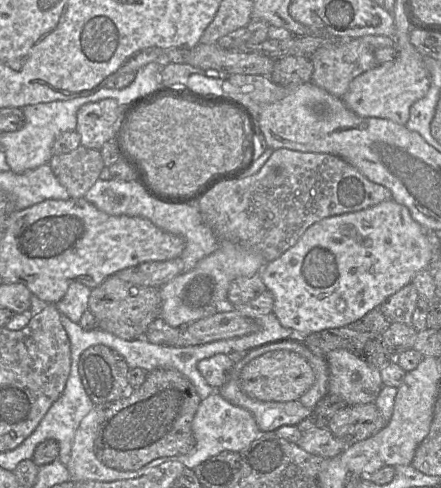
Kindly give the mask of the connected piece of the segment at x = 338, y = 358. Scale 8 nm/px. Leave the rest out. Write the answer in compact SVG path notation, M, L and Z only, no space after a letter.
M335 349L325 358L329 368L329 394L339 396L348 406L375 402L383 387L380 369L346 349Z

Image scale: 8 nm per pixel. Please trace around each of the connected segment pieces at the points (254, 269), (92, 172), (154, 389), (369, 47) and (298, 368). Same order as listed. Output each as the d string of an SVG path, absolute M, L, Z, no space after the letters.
M220 240L216 251L200 260L192 270L179 274L160 288L162 298L160 317L170 327L184 328L192 322L220 311L230 311L232 307L230 302L227 302L230 284L239 277L251 277L261 273L266 264L261 254L239 243Z
M82 145L69 153L53 155L49 165L71 198L84 197L105 166L99 150Z
M157 369L148 373L145 382L136 390L106 407L94 441L94 451L105 466L119 471L138 470L156 458L186 455L193 452L196 440L192 422L202 399L191 381L174 369Z
M366 35L352 40L341 40L334 46L320 48L310 57L314 67L311 82L330 94L342 98L356 77L378 65L374 56L375 50L393 46L395 46L394 37Z
M289 350L265 353L249 362L240 375L240 388L251 398L264 402L298 400L315 382L315 372L301 355Z

